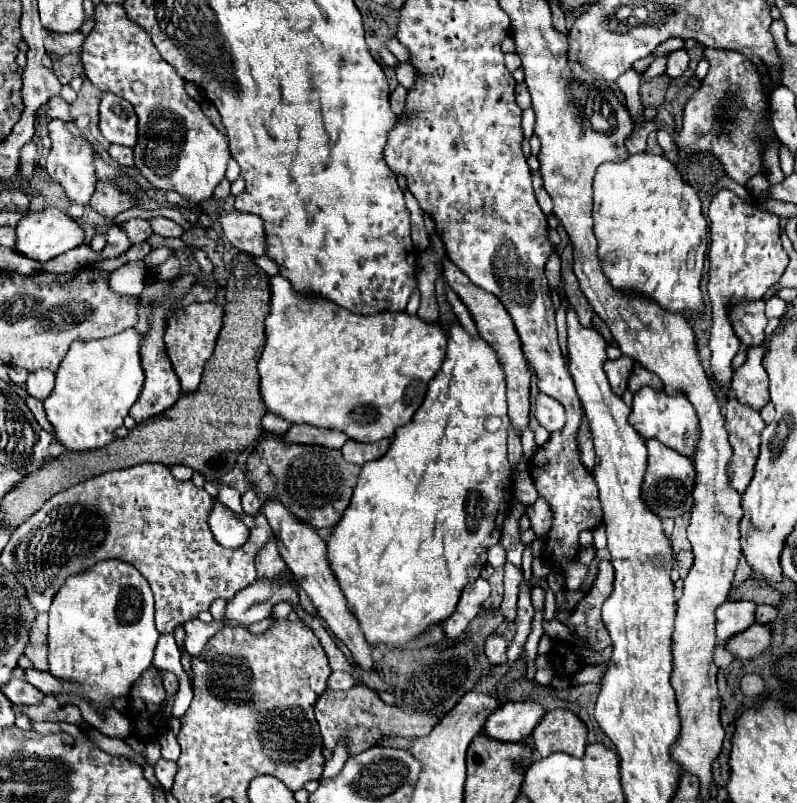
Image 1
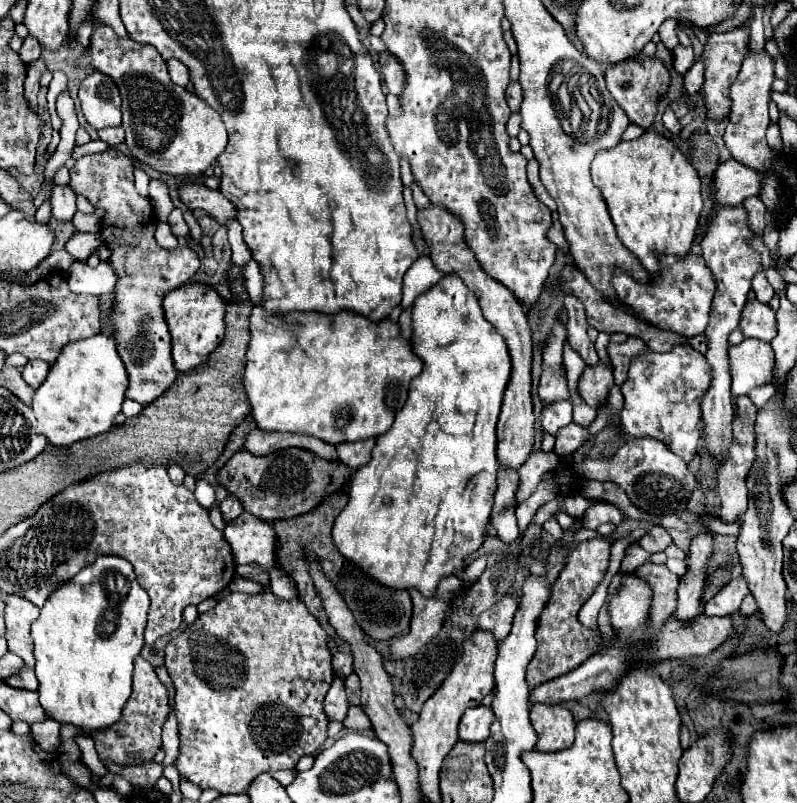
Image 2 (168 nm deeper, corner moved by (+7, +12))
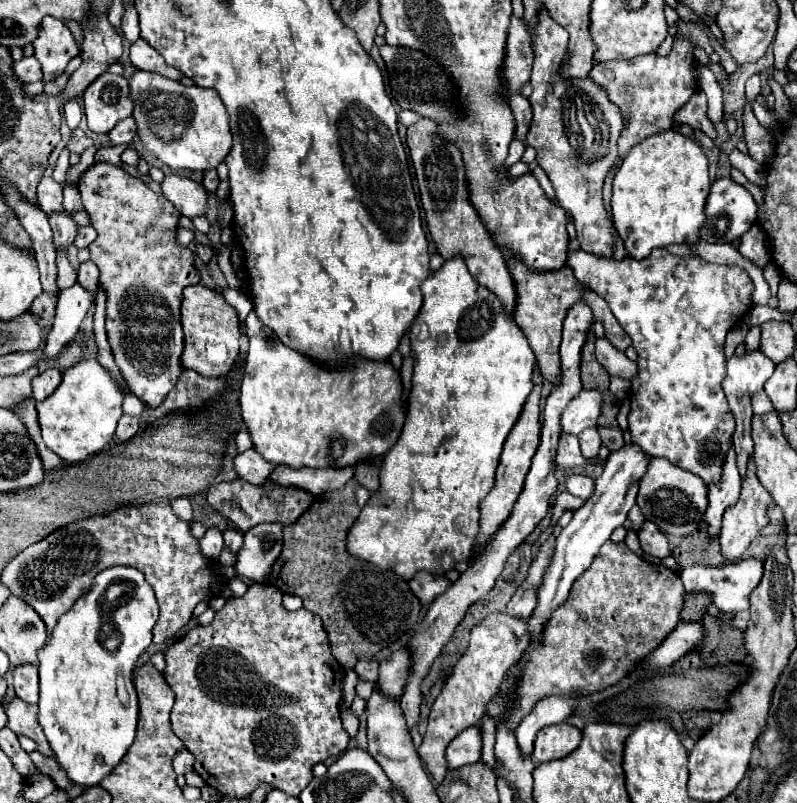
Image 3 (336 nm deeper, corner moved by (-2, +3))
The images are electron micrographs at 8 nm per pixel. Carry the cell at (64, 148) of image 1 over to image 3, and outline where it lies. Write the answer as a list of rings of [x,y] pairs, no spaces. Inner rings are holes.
[[[54,213],[50,217],[50,225],[52,225],[52,231],[54,231],[54,249],[56,253],[58,251],[66,251],[68,245],[72,245],[74,237],[76,237],[76,231],[78,231],[78,225],[72,221],[70,213]]]

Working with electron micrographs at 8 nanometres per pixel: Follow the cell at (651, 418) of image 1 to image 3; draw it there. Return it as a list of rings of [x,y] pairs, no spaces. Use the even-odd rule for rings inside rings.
[[[578,249],[568,253],[566,263],[580,283],[588,285],[608,303],[638,353],[638,375],[632,381],[632,411],[628,415],[632,443],[642,447],[650,457],[664,457],[672,465],[698,475],[706,485],[718,483],[734,433],[734,415],[720,385],[726,369],[722,347],[734,321],[752,307],[754,285],[748,273],[740,267],[716,265],[700,257],[678,257],[666,249],[652,249],[642,261],[634,257],[624,257],[622,261],[602,259]]]

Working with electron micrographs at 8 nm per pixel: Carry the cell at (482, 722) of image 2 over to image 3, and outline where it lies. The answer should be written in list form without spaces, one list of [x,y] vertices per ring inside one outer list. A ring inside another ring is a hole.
[[[478,727],[464,729],[446,747],[448,769],[458,769],[462,765],[476,763],[476,761],[480,761],[480,755],[482,755],[482,735],[480,735]]]

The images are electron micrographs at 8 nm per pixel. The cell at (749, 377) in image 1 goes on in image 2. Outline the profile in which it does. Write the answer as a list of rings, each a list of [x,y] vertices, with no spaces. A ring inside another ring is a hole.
[[[745,338],[741,344],[729,348],[731,358],[731,394],[733,400],[737,396],[749,394],[751,390],[765,386],[767,382],[773,384],[773,366],[775,356],[767,342]]]

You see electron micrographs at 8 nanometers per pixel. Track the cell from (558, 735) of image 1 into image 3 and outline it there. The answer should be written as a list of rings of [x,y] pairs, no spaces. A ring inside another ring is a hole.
[[[568,723],[548,725],[538,731],[532,757],[536,759],[536,763],[562,759],[580,745],[580,739],[582,739],[582,733]]]

